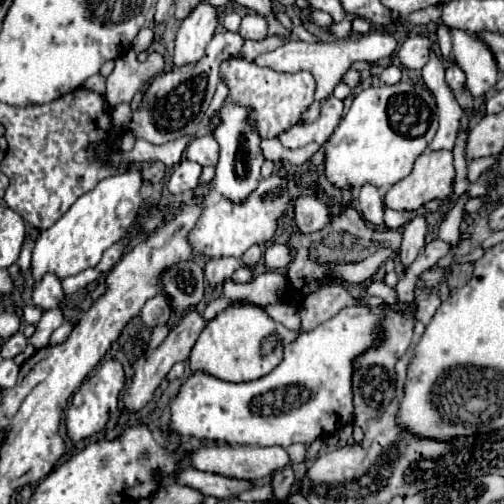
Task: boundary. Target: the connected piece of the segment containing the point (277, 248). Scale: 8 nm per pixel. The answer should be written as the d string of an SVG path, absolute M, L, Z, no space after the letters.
M273 243L267 251L265 251L265 267L269 271L279 271L285 269L291 263L291 251L287 245L281 243Z

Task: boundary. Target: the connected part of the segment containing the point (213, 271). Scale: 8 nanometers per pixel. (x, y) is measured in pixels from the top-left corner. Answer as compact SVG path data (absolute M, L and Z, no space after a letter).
M233 257L227 259L211 259L205 265L205 277L209 285L221 285L225 279L233 275L233 271L239 267L239 261Z

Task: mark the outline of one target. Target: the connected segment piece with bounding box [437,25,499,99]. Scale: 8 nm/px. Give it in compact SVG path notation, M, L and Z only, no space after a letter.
M445 25L437 31L441 55L449 65L459 65L467 77L467 89L471 95L483 97L497 83L497 63L487 45L473 33L447 29Z

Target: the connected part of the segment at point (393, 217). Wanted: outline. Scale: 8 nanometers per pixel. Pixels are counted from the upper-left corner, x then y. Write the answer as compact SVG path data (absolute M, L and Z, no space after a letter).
M385 209L385 227L387 229L403 229L405 223L411 221L411 213L409 211L393 211L393 209Z

